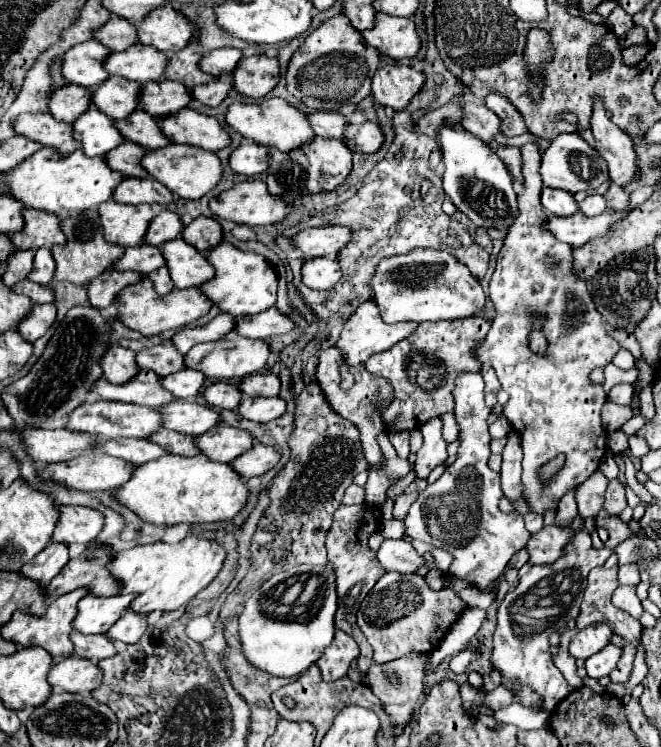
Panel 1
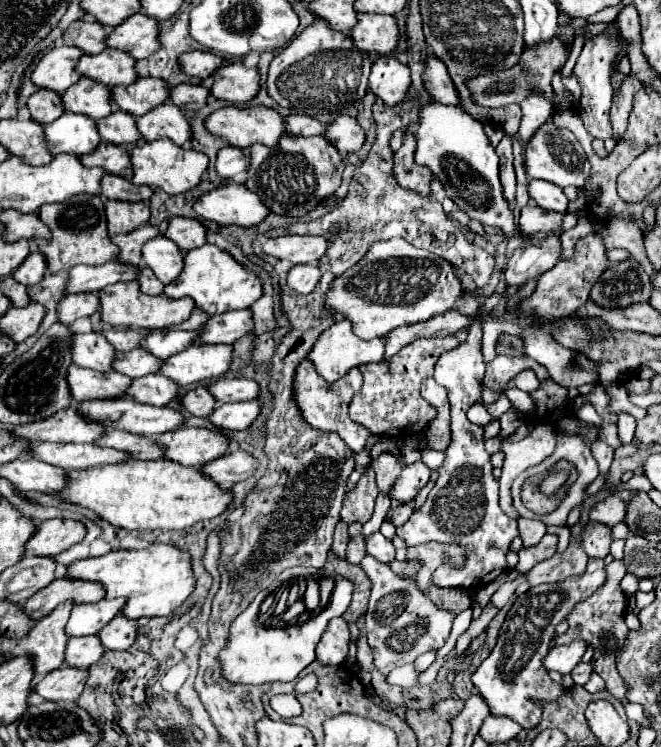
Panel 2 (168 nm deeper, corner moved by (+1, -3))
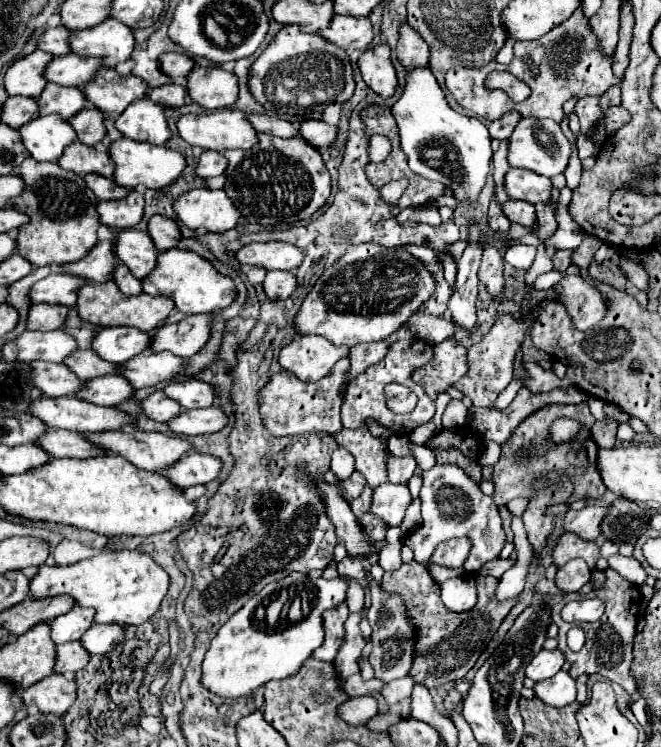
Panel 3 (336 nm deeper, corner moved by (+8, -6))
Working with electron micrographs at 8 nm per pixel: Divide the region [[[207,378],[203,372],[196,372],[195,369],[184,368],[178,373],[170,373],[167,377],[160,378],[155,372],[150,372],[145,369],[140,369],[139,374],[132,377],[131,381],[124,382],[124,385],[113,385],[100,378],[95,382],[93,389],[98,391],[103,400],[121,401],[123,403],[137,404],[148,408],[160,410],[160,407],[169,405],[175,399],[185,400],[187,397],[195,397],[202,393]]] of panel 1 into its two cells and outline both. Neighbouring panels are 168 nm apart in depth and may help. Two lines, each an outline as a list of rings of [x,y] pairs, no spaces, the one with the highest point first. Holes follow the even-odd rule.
[[[186,367],[183,371],[170,373],[167,377],[160,378],[160,385],[167,389],[175,399],[180,400],[198,396],[207,383],[207,378],[203,372],[196,372],[195,369]]]
[[[140,369],[139,374],[132,377],[131,381],[124,382],[124,385],[113,385],[100,378],[93,389],[98,391],[103,400],[121,401],[157,410],[175,400],[174,396],[160,385],[160,375],[145,369]]]

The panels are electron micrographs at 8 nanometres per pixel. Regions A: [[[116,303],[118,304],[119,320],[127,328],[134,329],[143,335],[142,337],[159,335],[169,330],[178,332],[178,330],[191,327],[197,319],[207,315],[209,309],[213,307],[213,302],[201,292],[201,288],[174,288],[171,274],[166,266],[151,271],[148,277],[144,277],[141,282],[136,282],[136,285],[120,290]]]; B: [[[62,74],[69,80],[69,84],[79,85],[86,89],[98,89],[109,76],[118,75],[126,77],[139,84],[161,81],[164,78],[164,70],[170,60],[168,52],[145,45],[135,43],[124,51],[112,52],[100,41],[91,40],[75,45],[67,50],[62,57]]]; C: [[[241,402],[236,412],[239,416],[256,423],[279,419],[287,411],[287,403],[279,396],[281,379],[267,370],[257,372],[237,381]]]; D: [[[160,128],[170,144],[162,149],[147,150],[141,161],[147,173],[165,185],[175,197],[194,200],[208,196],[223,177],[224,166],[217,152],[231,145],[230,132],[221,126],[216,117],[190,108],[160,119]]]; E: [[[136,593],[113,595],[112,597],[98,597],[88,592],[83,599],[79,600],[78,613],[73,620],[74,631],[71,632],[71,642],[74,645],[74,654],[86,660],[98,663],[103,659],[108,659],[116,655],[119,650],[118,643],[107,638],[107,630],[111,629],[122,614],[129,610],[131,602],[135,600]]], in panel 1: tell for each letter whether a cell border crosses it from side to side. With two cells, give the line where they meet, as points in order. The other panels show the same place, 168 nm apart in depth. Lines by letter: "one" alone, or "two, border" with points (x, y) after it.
A: two, border (148, 277), (154, 289), (159, 293), (167, 294), (174, 288)
B: two, border (112, 52), (105, 62), (106, 71), (110, 75)
C: two, border (242, 396), (260, 396), (278, 396)
D: two, border (170, 143), (192, 144), (216, 152)
E: two, border (74, 630), (79, 630), (85, 634), (105, 634)

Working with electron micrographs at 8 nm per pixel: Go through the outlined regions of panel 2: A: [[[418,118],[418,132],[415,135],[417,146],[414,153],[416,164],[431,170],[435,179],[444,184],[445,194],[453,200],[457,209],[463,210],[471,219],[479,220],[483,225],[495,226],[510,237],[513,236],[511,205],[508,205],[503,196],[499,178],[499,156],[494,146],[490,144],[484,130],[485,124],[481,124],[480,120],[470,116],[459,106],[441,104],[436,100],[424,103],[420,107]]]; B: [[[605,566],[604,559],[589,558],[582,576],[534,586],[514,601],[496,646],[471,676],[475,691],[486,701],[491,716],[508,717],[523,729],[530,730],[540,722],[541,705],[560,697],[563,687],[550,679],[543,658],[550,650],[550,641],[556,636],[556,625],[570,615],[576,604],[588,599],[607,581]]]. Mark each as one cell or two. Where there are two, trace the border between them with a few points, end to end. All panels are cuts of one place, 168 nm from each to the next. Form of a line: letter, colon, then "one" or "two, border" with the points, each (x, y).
A: one
B: one

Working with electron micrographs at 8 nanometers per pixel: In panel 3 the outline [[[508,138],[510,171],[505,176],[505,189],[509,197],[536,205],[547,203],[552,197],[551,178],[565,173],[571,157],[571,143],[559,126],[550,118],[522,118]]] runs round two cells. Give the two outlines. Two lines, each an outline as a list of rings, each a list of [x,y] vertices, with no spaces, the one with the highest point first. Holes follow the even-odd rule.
[[[522,118],[508,138],[508,160],[511,168],[533,171],[544,178],[565,173],[571,157],[571,143],[559,126],[550,118]]]
[[[511,168],[505,176],[506,192],[514,200],[536,205],[547,203],[552,197],[551,178],[544,178],[533,171]]]

